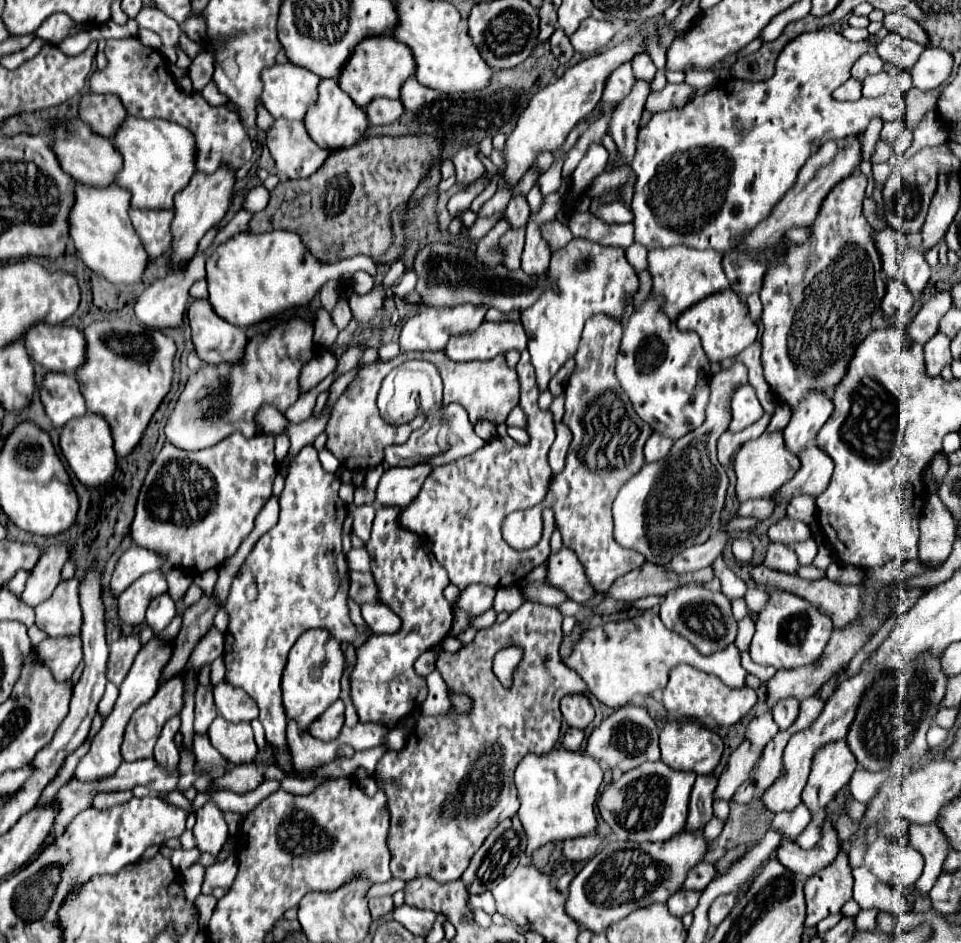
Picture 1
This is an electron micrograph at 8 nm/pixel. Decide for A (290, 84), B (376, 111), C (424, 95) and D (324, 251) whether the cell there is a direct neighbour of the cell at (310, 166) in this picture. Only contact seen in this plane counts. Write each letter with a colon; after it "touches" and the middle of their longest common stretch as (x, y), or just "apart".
A: touches (287, 119)
B: apart
C: apart
D: touches (312, 174)

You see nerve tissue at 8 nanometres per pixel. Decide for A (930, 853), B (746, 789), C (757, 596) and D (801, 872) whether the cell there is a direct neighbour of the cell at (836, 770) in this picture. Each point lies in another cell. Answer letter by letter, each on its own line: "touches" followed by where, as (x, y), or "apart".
A: apart
B: apart
C: apart
D: touches (817, 842)

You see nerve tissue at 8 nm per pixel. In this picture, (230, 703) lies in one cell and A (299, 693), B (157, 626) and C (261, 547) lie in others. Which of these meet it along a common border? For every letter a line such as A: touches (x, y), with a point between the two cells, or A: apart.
A: apart
B: apart
C: touches (246, 693)

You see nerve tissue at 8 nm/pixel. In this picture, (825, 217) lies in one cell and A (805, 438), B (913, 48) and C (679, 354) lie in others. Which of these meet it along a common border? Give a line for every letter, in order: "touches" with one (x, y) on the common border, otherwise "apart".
A: touches (807, 393)
B: apart
C: apart

